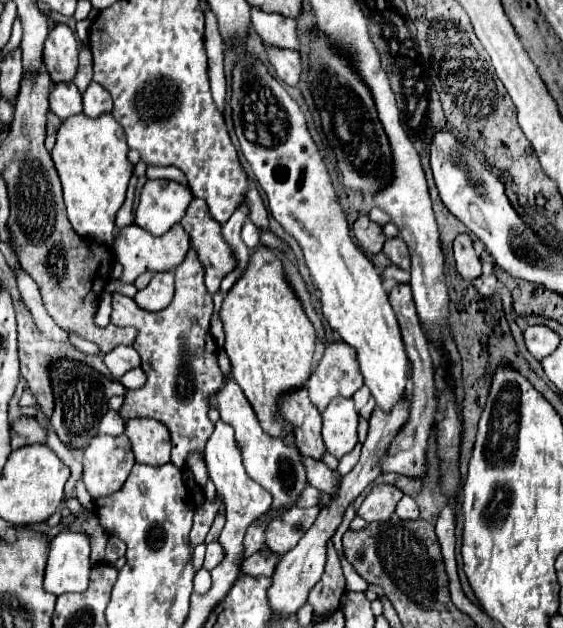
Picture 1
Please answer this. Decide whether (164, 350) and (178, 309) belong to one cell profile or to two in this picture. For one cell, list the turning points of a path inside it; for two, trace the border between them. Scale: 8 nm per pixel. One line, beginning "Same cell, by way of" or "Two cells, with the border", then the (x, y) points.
Same cell, by way of (175, 328)

